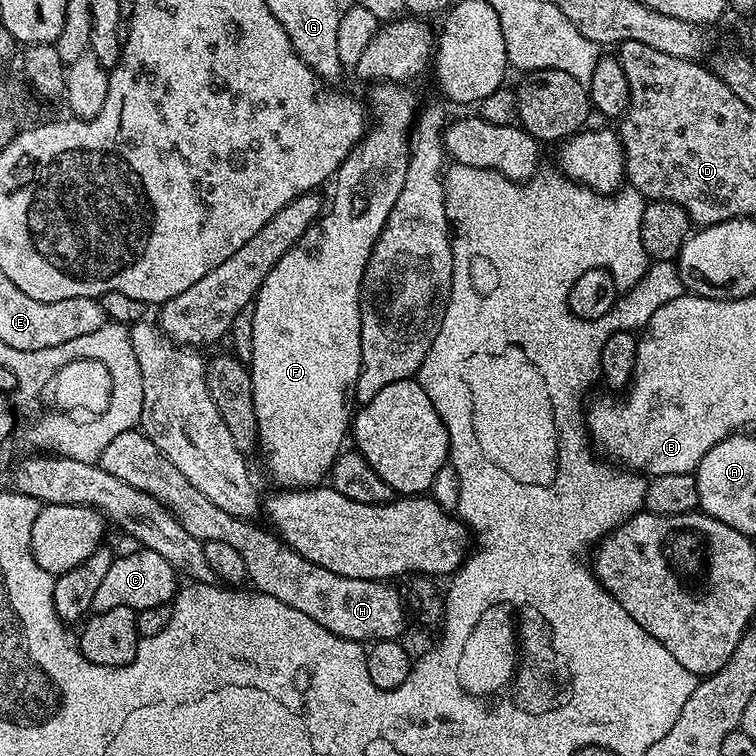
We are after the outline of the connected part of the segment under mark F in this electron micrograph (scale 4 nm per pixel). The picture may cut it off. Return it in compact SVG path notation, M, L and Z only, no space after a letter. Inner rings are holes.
M376 82L371 85L372 88L372 108L374 113L374 119L371 121L370 127L365 131L363 138L359 144L354 145L351 154L340 163L340 169L336 172L334 177L334 185L336 184L336 193L332 196L332 209L325 211L323 215L317 219L316 223L311 224L307 230L302 234L302 238L298 238L298 242L290 250L286 250L286 254L282 254L282 258L278 258L278 262L274 266L274 270L270 270L270 274L266 274L266 278L262 282L262 286L256 292L256 298L254 301L254 350L252 351L252 358L250 361L250 371L252 374L252 393L254 394L254 414L256 415L256 434L258 437L259 447L264 447L264 464L268 467L268 472L277 480L277 485L283 486L288 490L299 490L307 488L309 486L316 486L321 483L320 480L329 475L332 471L332 463L336 461L336 457L340 455L342 449L345 447L344 436L346 440L346 433L350 428L350 412L348 416L348 400L350 404L350 397L353 395L356 379L360 373L360 363L362 362L362 338L360 337L360 287L362 286L362 278L364 277L364 271L366 270L366 262L370 258L370 254L374 250L374 246L378 242L378 238L382 234L382 230L386 226L386 218L390 218L390 210L394 210L394 202L398 202L398 194L402 194L402 182L406 182L406 166L408 165L408 153L410 151L410 133L414 128L414 121L418 116L418 101L416 102L416 96L411 92L411 87L405 86L400 82Z

